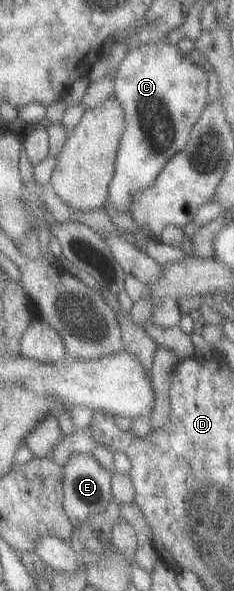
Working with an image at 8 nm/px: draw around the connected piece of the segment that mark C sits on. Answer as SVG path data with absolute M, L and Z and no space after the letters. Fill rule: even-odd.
M161 38L130 48L114 77L111 95L123 109L124 129L106 200L111 210L126 214L131 210L131 197L147 188L167 160L186 145L191 127L206 107L207 74L187 60L177 45L171 46Z

